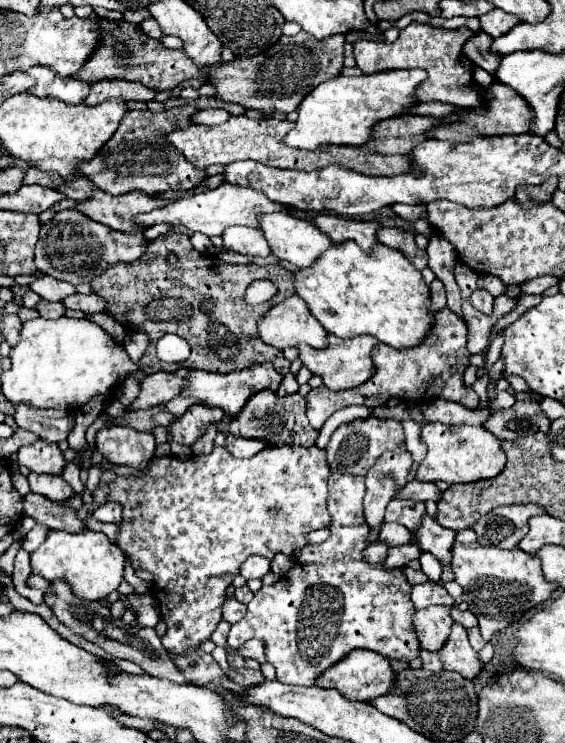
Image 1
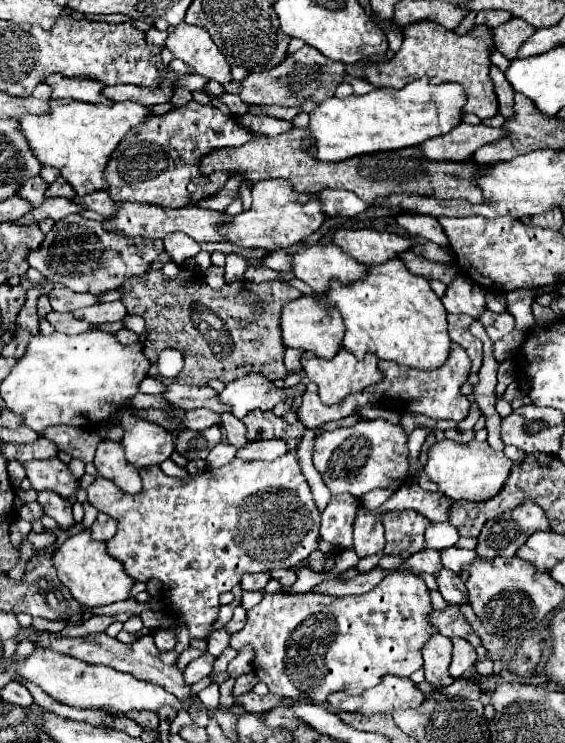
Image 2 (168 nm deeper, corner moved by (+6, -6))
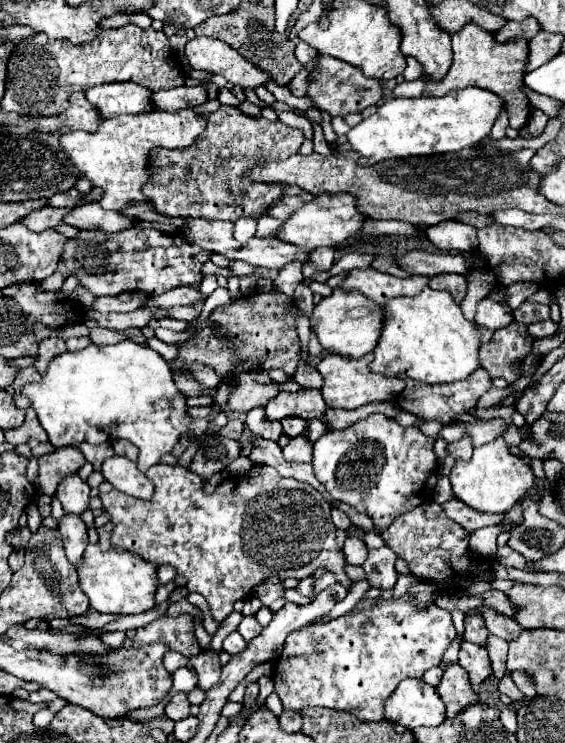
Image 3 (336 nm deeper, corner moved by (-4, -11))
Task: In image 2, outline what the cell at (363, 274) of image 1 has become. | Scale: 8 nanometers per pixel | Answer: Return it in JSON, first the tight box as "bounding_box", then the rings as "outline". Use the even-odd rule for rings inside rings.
{"bounding_box":[313,259,449,369],"outline":[[[389,259],[381,265],[369,265],[365,279],[355,283],[341,283],[331,279],[325,293],[313,297],[339,311],[345,323],[343,349],[361,357],[367,351],[379,359],[389,359],[405,367],[433,369],[441,367],[449,355],[449,333],[441,299],[421,275],[413,275],[401,259]]]}

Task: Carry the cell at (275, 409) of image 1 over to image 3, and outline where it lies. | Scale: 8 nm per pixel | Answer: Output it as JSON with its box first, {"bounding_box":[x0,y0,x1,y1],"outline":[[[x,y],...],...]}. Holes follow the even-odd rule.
{"bounding_box":[245,408,283,440],"outline":[[[255,408],[255,410],[247,412],[245,424],[247,424],[247,428],[249,428],[255,436],[261,436],[261,438],[265,438],[265,440],[277,440],[277,438],[283,434],[281,422],[277,422],[277,420],[275,420],[275,422],[267,420],[263,408]]]}

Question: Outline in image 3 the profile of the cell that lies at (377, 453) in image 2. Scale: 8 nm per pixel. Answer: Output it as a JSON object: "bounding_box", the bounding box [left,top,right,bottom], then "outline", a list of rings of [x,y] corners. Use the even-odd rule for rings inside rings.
{"bounding_box":[313,414,439,532],"outline":[[[371,414],[369,418],[355,422],[353,426],[345,430],[329,430],[315,442],[315,452],[313,452],[315,478],[325,486],[325,490],[335,500],[347,502],[359,512],[367,514],[371,520],[375,520],[373,522],[375,532],[383,532],[391,526],[391,522],[397,516],[433,498],[433,490],[439,478],[433,444],[435,444],[435,438],[425,436],[417,426],[405,428],[397,424],[393,418],[387,418],[383,414]]]}

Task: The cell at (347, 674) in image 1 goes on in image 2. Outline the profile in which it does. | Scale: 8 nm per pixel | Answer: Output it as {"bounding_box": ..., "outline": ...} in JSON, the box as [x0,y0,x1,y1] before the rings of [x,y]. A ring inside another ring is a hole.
{"bounding_box":[327,675,425,715],"outline":[[[393,675],[381,677],[381,683],[365,689],[359,695],[349,695],[347,691],[335,691],[329,695],[327,703],[333,709],[353,711],[361,715],[371,713],[391,713],[395,709],[417,707],[425,695],[413,685],[411,679],[397,679]]]}

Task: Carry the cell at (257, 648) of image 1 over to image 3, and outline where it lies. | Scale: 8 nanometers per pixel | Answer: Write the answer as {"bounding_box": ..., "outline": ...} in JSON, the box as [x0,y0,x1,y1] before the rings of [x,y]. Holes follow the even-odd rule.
{"bounding_box":[165,694,189,720],"outline":[[[177,694],[171,698],[171,702],[167,704],[165,708],[165,714],[171,718],[171,720],[183,720],[189,716],[189,702],[187,702],[187,694]]]}

